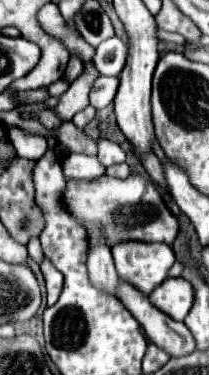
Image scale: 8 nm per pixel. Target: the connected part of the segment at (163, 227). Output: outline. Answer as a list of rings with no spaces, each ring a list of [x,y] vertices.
[[[130,174],[128,178],[110,178],[100,176],[94,180],[68,180],[68,208],[76,212],[76,218],[84,224],[88,240],[96,232],[104,232],[108,244],[116,240],[148,240],[148,242],[166,242],[172,244],[180,232],[178,218],[168,210],[158,188],[140,174]]]

